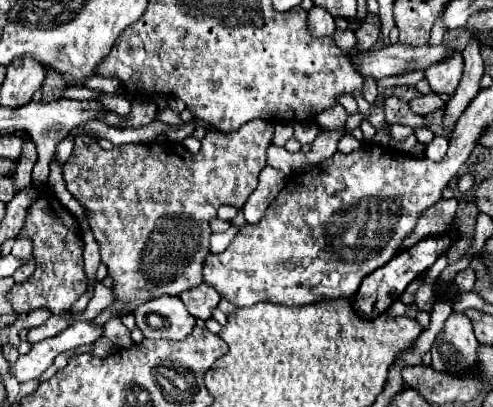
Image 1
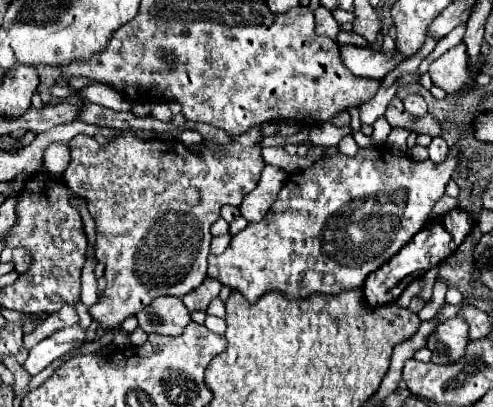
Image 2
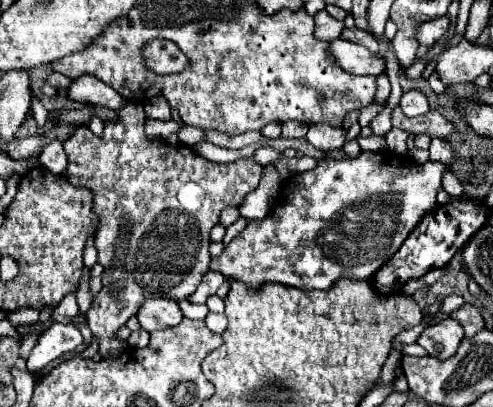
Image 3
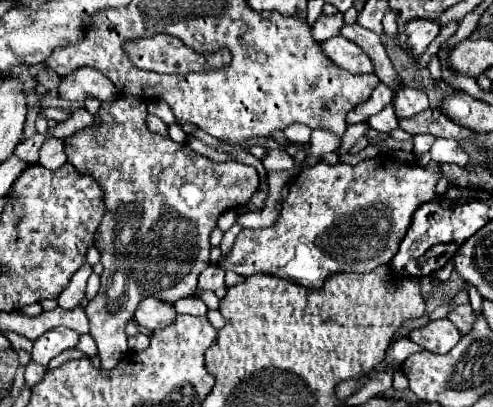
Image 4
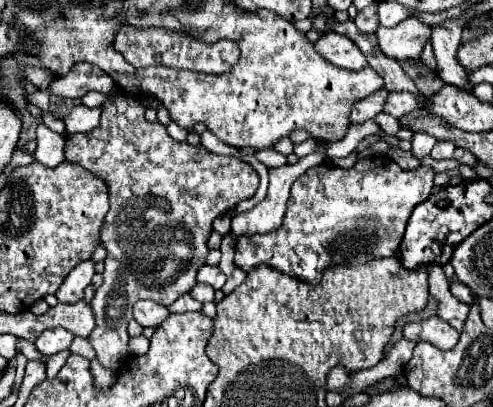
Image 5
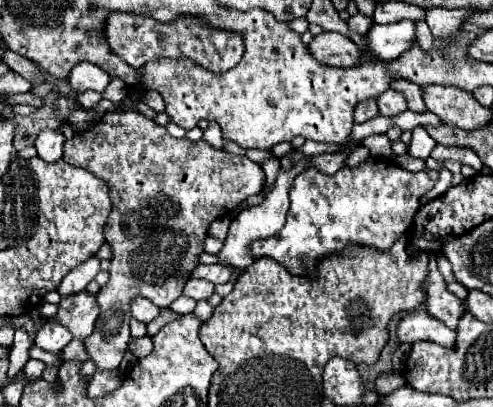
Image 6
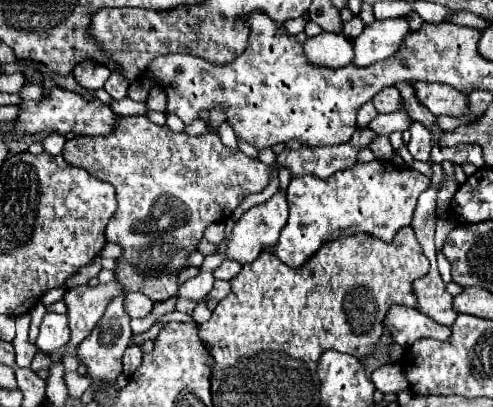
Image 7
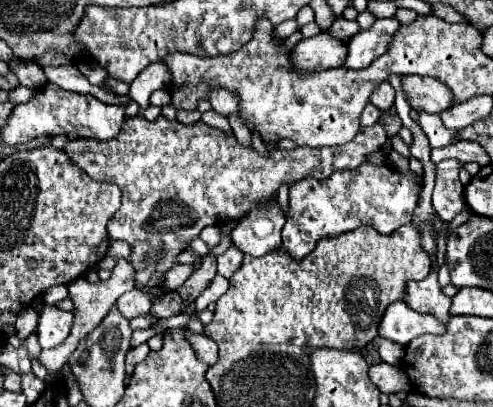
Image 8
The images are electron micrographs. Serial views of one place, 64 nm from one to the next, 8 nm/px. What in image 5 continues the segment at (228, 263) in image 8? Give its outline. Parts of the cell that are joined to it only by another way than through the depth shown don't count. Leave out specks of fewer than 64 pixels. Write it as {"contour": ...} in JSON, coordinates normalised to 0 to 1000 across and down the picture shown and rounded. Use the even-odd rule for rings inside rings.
{"contour":[[[414,649],[406,663],[402,663],[402,678],[398,678],[402,693],[414,693],[414,698],[426,698],[430,708],[446,713],[458,693],[458,673],[442,658],[442,654],[422,654]]]}

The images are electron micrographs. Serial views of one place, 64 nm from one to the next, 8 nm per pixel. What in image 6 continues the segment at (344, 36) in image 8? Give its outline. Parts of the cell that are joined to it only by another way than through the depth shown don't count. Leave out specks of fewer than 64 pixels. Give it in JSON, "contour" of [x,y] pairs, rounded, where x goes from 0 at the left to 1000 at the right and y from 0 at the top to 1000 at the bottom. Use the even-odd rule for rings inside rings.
{"contour":[[[722,34],[722,39],[714,39],[714,44],[706,49],[706,64],[710,64],[718,79],[726,79],[726,84],[742,84],[746,69],[751,69],[751,59],[755,59],[755,44],[742,44],[738,34]]]}

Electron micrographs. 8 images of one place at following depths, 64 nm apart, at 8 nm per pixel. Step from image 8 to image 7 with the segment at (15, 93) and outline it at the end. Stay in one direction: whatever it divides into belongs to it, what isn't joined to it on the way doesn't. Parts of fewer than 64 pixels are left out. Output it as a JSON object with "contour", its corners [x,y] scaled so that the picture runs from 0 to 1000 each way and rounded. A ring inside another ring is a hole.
{"contour":[[[53,206],[45,221],[41,221],[41,241],[49,246],[49,251],[57,251],[57,246],[81,246],[85,241],[85,231],[89,231],[89,211],[85,206]]]}

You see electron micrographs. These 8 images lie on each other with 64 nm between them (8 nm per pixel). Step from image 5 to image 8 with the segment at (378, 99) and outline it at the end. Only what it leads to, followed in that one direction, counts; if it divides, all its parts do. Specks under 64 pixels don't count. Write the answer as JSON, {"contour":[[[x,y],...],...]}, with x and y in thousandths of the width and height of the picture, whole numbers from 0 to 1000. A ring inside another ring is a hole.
{"contour":[[[746,256],[730,285],[730,305],[734,310],[755,310],[759,300],[767,300],[767,290],[775,285],[775,275],[759,260],[759,256]]]}

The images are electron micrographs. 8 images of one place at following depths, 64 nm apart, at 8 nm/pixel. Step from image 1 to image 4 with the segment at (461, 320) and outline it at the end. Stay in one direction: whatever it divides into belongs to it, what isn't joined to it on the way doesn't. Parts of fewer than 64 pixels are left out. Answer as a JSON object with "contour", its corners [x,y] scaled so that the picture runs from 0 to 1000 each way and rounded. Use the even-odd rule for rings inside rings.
{"contour":[[[905,781],[901,786],[876,786],[864,801],[840,806],[840,811],[832,811],[828,826],[836,840],[852,845],[856,855],[868,855],[872,865],[888,865],[888,870],[913,865],[933,835],[929,806]]]}

